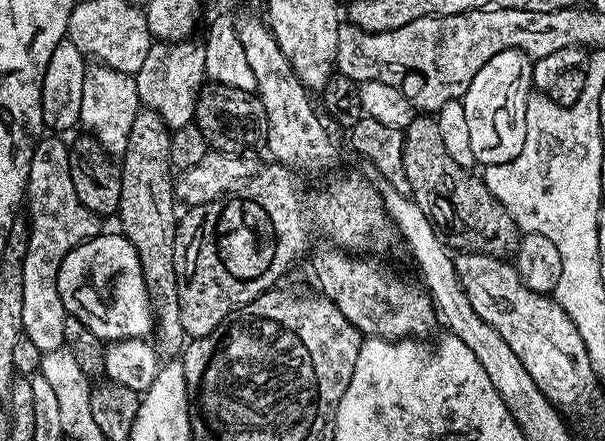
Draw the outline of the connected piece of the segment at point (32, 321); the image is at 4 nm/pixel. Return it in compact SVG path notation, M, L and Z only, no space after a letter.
M44 135L39 138L34 147L34 155L30 159L30 175L26 190L26 214L28 220L28 250L24 260L22 271L22 327L23 336L29 337L38 347L40 354L49 353L55 349L64 348L64 317L58 295L58 283L56 276L62 267L62 259L65 253L69 253L74 247L78 247L83 241L89 241L92 237L99 237L102 232L101 218L91 213L78 199L74 191L74 183L68 166L69 146L63 145L56 135Z

